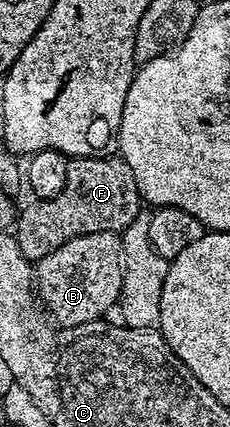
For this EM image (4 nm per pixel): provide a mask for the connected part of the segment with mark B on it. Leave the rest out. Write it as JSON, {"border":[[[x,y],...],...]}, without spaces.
{"border":[[[93,232],[72,238],[40,258],[32,268],[36,296],[62,328],[78,328],[98,320],[118,303],[122,292],[122,242],[115,233]]]}

